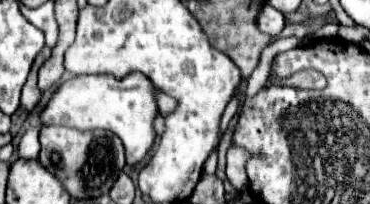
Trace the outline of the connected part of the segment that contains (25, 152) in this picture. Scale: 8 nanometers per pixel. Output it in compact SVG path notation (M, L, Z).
M32 127L24 133L18 145L18 157L20 159L38 159L40 143L38 143L38 127Z

